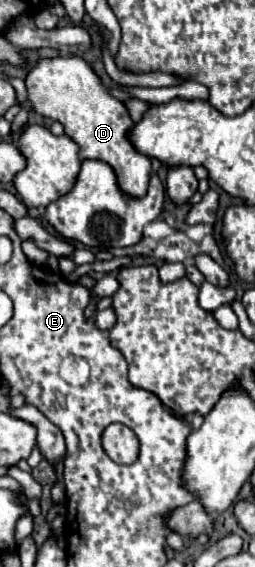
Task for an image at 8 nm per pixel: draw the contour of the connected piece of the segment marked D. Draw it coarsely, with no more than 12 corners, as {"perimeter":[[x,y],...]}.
{"perimeter":[[80,56],[38,60],[32,108],[80,158],[106,162],[142,198],[150,158],[128,142],[126,106]]}

